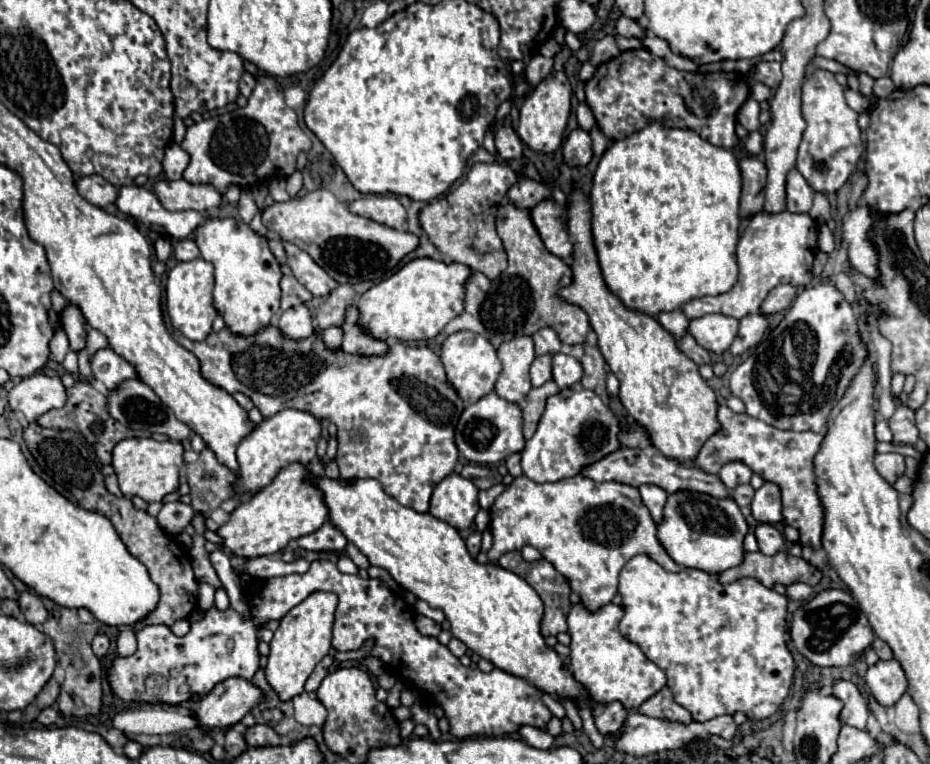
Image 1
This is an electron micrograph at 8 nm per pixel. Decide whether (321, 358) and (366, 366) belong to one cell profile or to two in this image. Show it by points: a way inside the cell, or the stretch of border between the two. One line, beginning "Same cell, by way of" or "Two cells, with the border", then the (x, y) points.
Same cell, by way of (344, 362)

